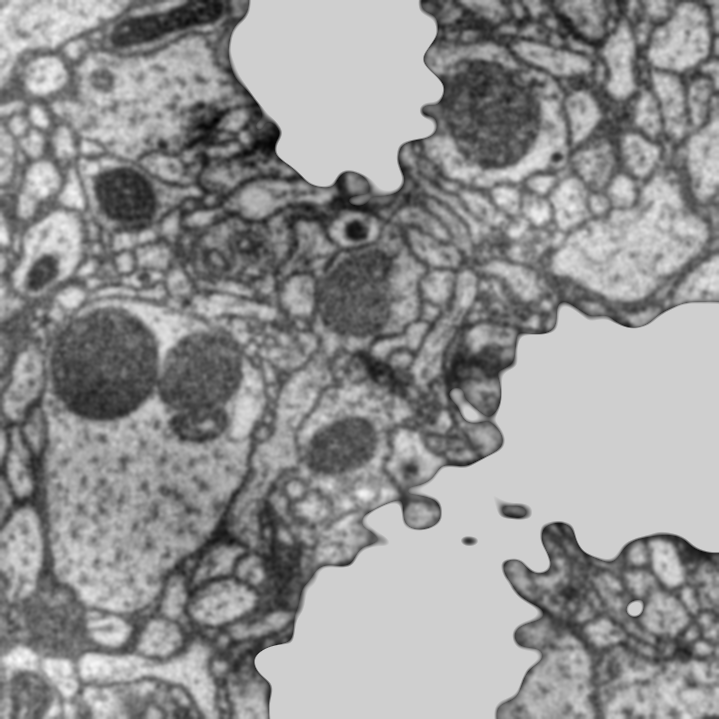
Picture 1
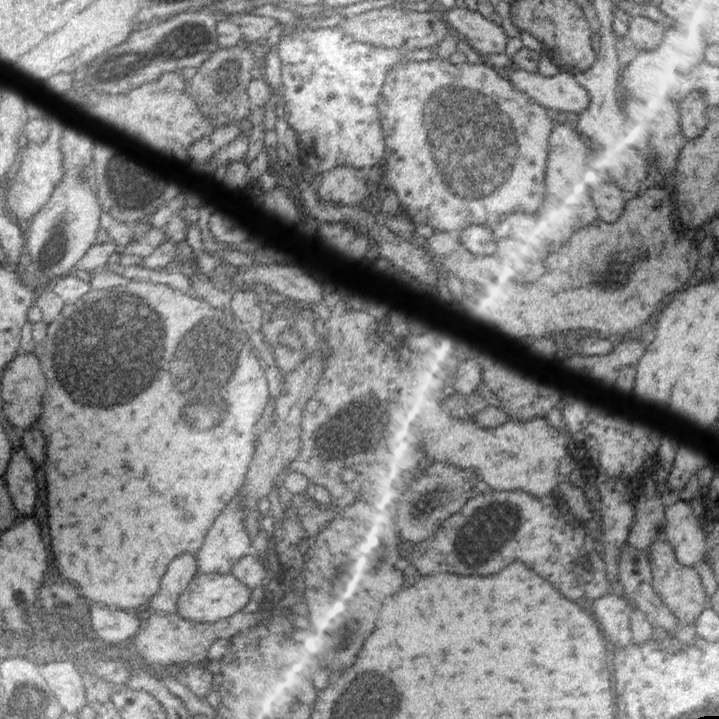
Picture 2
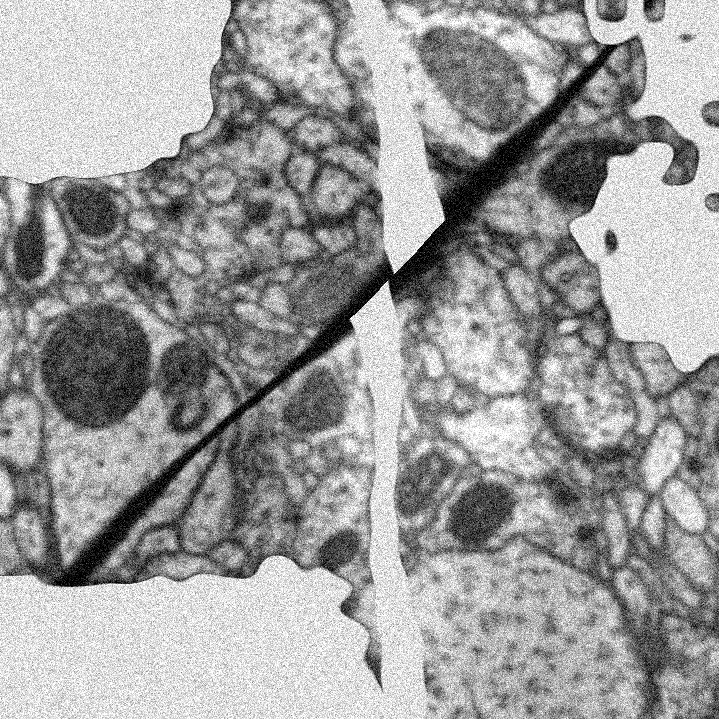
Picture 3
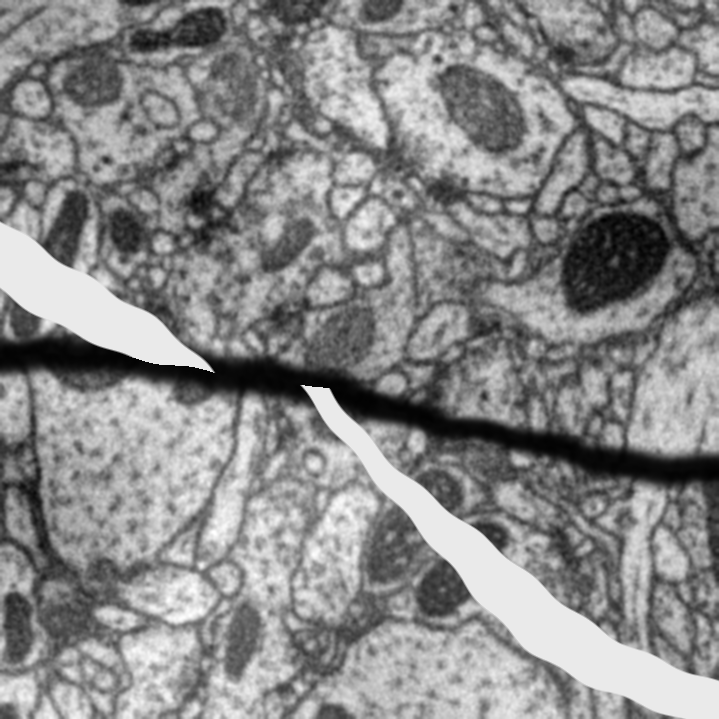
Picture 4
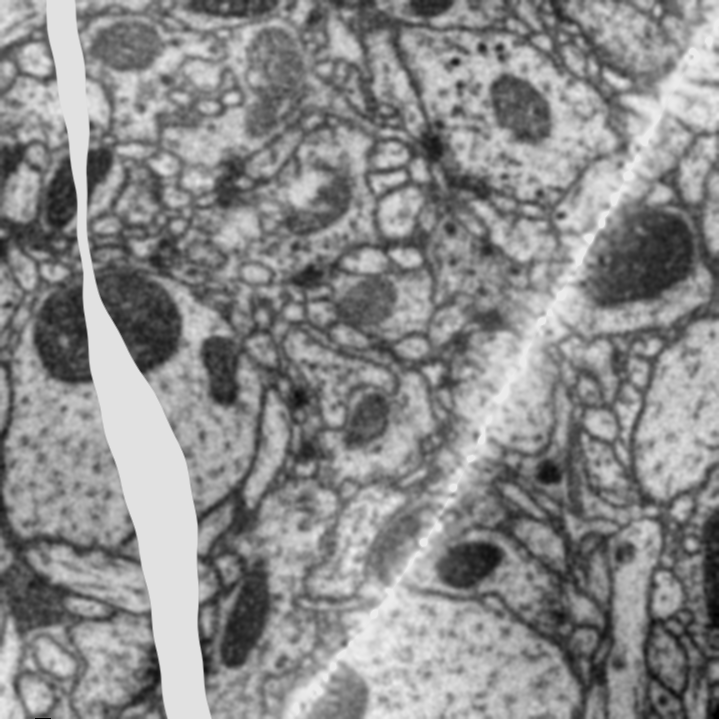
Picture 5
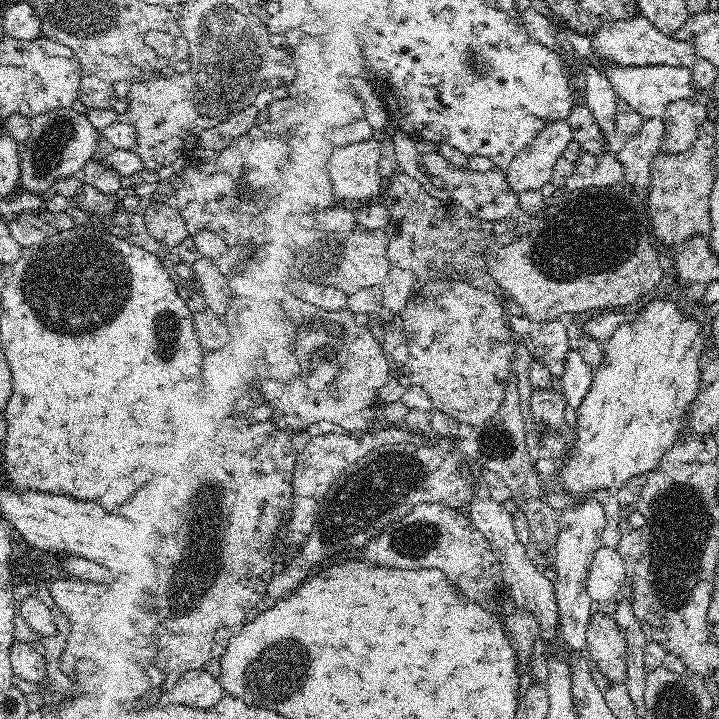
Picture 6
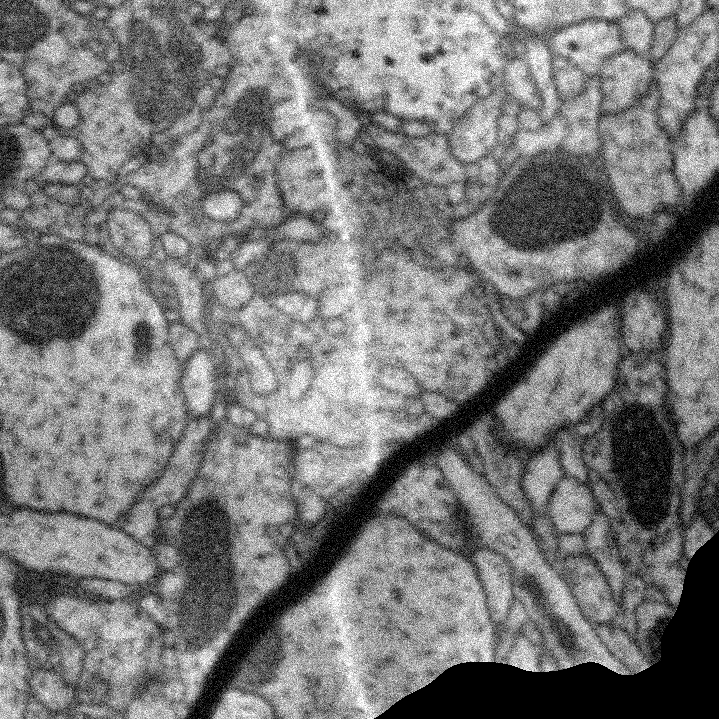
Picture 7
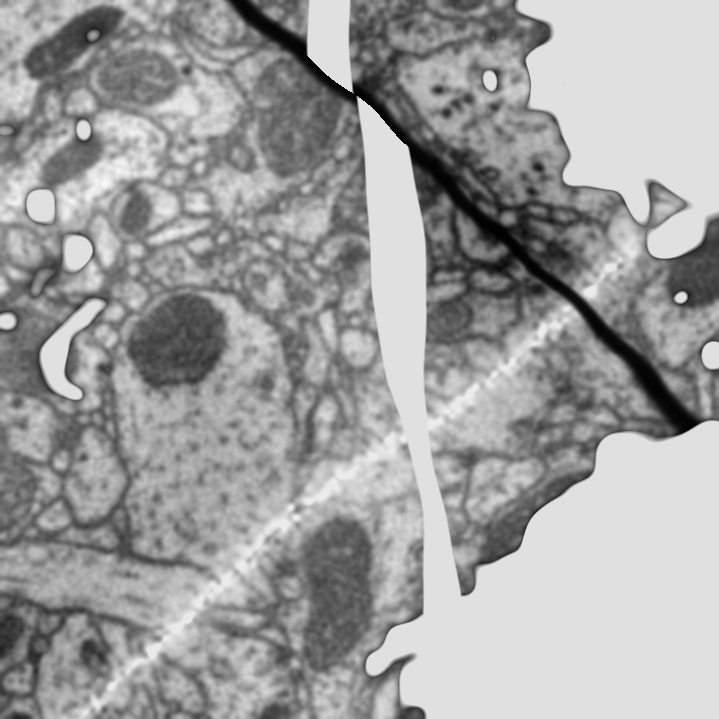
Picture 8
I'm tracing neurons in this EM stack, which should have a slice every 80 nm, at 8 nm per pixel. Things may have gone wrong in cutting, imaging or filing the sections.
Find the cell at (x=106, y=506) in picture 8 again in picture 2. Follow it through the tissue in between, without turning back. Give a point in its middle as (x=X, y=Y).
(x=24, y=386)

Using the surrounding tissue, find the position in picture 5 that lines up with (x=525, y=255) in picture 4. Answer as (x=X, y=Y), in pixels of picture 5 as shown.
(x=544, y=261)

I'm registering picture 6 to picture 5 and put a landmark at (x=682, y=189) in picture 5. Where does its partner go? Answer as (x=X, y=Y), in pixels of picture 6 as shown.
(x=634, y=166)

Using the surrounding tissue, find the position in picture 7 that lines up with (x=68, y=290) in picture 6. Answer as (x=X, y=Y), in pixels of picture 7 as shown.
(x=39, y=307)

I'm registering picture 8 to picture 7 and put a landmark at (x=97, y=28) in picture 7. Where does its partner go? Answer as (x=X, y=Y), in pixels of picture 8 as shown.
(x=232, y=78)

